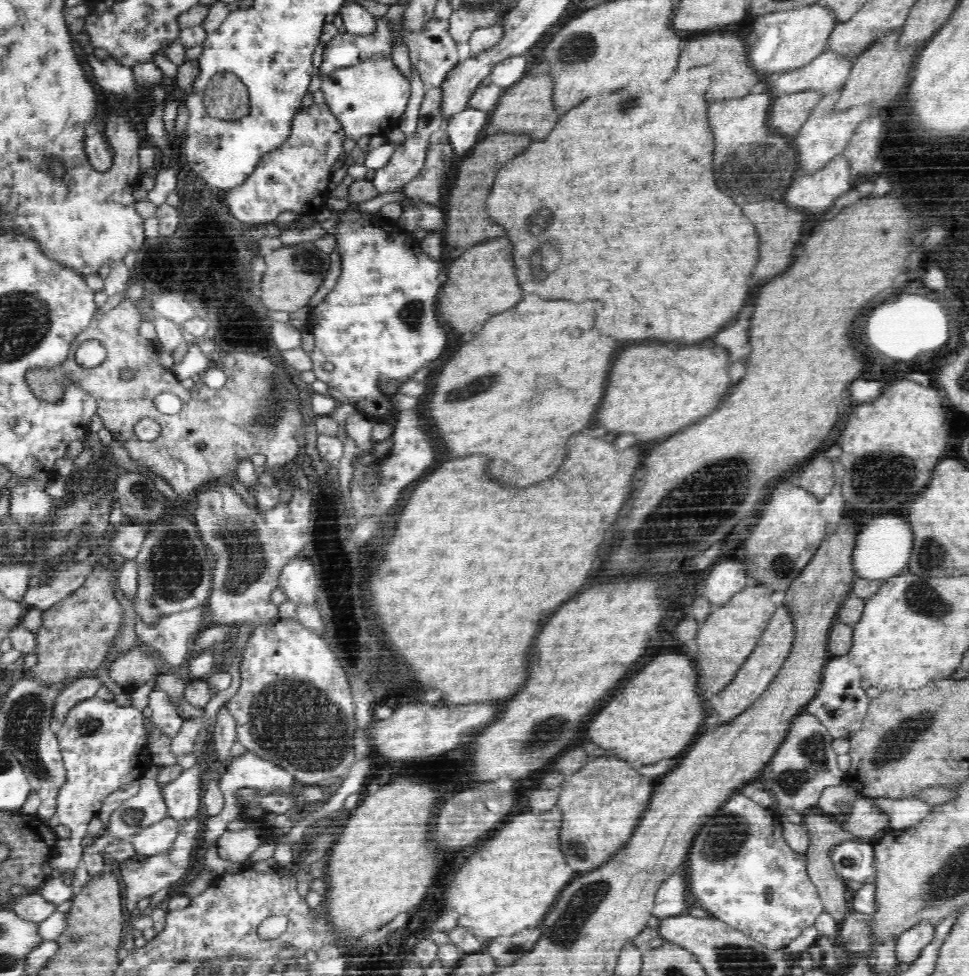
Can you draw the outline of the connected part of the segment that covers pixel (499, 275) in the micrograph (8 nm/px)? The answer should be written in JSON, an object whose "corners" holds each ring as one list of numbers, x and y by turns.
{"corners":[[506,235,475,243,451,261,446,267,447,280,438,294,438,310,446,326,459,334,480,332,489,318,518,304,522,290,516,282,513,262,513,244]]}

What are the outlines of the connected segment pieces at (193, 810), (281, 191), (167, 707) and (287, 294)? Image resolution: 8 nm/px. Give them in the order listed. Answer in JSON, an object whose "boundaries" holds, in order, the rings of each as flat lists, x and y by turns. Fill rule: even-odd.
{"boundaries":[[[205,758,191,768,182,771,182,774,162,786,162,797,167,806,168,816,184,824,194,818,200,810,200,782,202,772,205,771]],[[326,103,313,104,308,110,298,112,293,118,289,140,280,148,266,152,240,186,224,191,224,201,234,218,253,227,273,222,286,211,295,212,300,218,325,215,330,167,338,158,346,158,342,147,345,138,342,125]],[[153,694,149,698,150,712,149,716,157,729,168,738,176,738,180,732,184,717,176,714,176,708,172,706,168,696,162,694]],[[312,241,294,245,283,245,279,249,267,252,264,262,267,264,261,278,262,303,271,311,296,311,307,306,310,298,316,294,329,269,329,254,318,249]]]}

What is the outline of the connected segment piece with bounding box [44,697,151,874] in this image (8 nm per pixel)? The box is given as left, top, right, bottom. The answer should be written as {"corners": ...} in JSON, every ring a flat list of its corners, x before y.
{"corners":[[92,697,75,704,67,714,60,730,55,734,58,739,63,765,66,769,66,782,59,786,56,797,55,813,44,822,51,829,56,830,58,825,67,826,71,830,68,838,58,838,57,849,60,856,50,858,52,872,64,874,74,872,83,857,82,839,88,835,88,823,99,814,100,807,106,797,115,790,122,788,124,784,132,780,140,780,150,769,150,756,142,754,147,749,146,728,144,727,145,712,135,707,119,706,114,701,105,701]]}

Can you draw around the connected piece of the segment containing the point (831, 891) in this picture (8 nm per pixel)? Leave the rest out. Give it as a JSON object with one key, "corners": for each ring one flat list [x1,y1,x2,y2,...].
{"corners":[[819,810,819,814,802,816,801,821,806,826,806,830,808,830,810,835,810,844,806,850,806,858,809,858,807,874,809,875,810,881,818,889,825,912,841,924,846,917,853,913,853,909,850,908,846,901,847,882,837,874,831,861,831,848,842,844,849,836,841,828,841,823,838,823,830,814,824,813,822,810]]}

